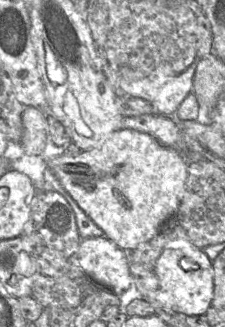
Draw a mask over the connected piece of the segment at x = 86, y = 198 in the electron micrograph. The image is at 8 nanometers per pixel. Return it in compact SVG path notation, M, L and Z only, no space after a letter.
M119 129L108 136L100 146L88 151L83 151L77 156L55 156L47 159L48 166L57 176L63 188L71 195L79 207L100 227L104 236L111 240L120 249L131 252L141 244L154 238L163 226L169 221L178 209L181 201L185 183L187 180L187 163L188 161L177 148L170 148L161 144L153 136L132 129Z

